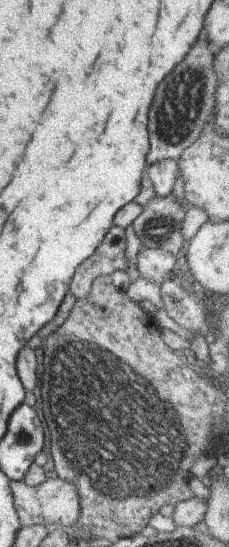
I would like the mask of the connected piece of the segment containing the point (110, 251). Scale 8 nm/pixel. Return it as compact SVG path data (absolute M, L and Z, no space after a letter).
M113 225L107 232L103 244L95 250L95 254L81 262L81 266L75 270L69 288L77 301L89 294L89 289L97 277L111 275L117 270L127 270L129 262L125 255L126 249L125 229Z

